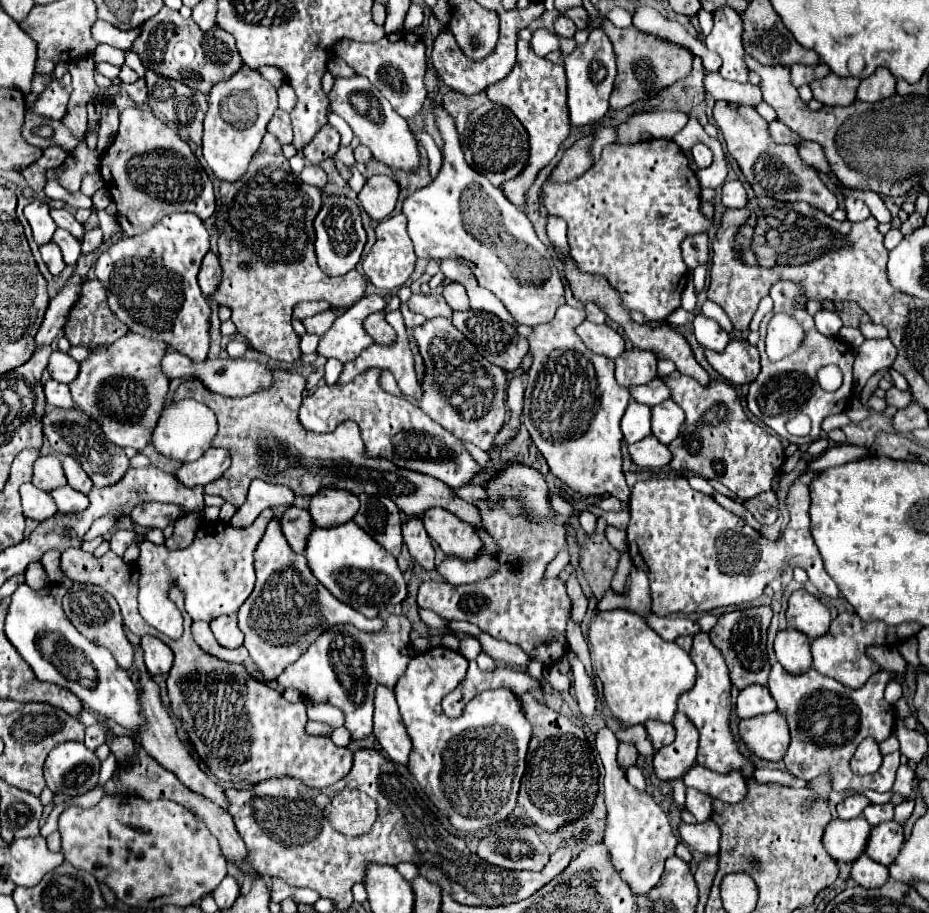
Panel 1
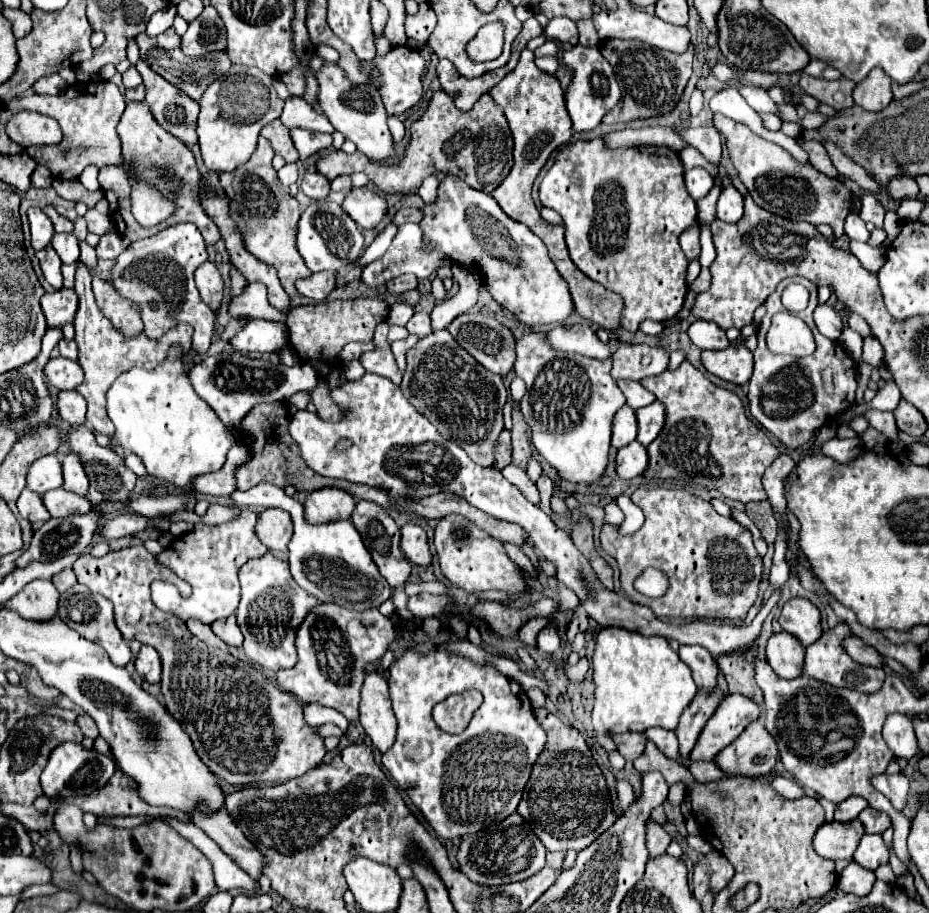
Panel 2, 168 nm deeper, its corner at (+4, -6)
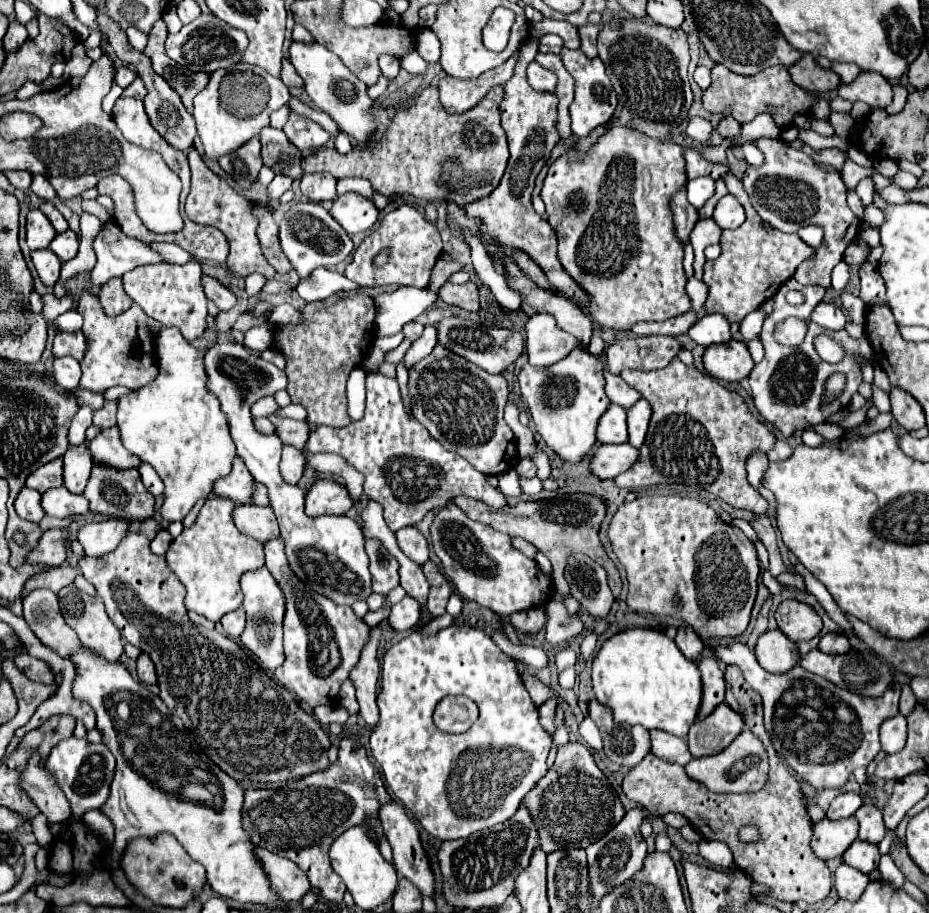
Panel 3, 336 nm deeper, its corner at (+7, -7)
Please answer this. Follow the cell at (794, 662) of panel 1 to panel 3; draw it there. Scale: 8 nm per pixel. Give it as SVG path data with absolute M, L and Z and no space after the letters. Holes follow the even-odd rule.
M780 629L766 631L756 643L758 663L768 673L786 673L800 661L800 651L794 641L790 641Z

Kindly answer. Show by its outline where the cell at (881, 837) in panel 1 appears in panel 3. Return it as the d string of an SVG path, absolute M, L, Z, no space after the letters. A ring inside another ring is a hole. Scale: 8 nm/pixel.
M856 839L852 843L852 847L846 849L846 853L842 857L844 857L844 863L848 863L850 867L854 867L854 869L858 869L862 873L870 873L870 871L874 871L878 867L880 851L878 851L878 845Z

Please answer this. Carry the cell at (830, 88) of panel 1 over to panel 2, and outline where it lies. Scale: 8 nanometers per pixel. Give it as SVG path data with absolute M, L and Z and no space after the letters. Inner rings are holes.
M801 72L799 86L803 88L805 94L817 98L821 104L829 104L837 110L847 110L853 106L851 92L855 88L855 82L849 78L839 78L839 80L825 80L825 78L813 78L805 72Z

